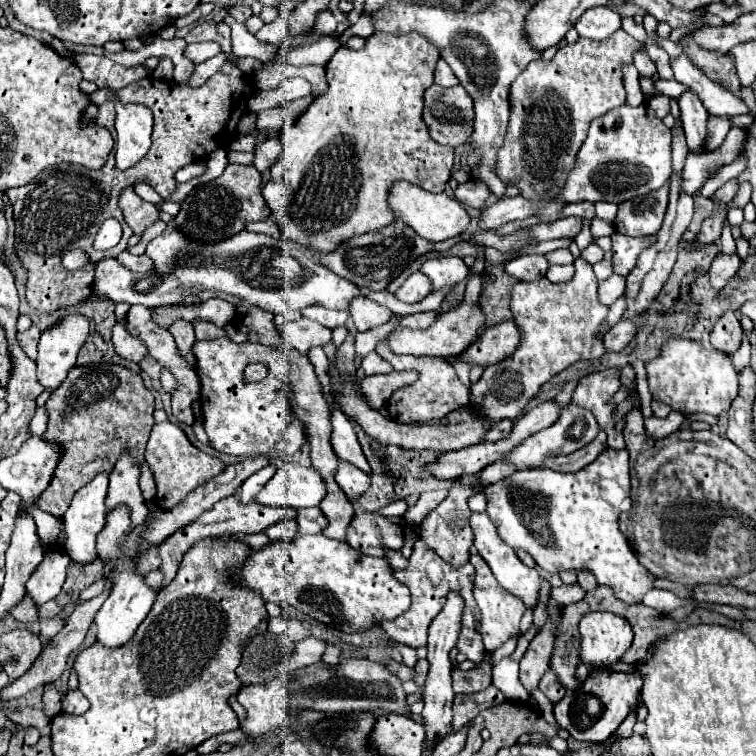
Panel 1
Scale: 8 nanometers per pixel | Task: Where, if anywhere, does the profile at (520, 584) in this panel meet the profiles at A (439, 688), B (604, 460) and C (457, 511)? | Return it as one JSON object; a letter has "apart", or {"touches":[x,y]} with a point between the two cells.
{"A":"apart","B":{"touches":[498,531]},"C":{"touches":[471,528]}}

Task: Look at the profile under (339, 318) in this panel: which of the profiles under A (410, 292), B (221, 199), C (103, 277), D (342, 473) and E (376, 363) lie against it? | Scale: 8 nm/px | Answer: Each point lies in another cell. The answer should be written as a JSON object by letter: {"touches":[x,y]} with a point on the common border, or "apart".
{"A":"apart","B":"apart","C":{"touches":[322,306]},"D":"apart","E":"apart"}

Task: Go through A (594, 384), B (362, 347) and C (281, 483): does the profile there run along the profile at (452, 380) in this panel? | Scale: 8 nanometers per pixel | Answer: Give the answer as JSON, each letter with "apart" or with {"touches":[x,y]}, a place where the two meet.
{"A":"apart","B":{"touches":[379,342]},"C":"apart"}

